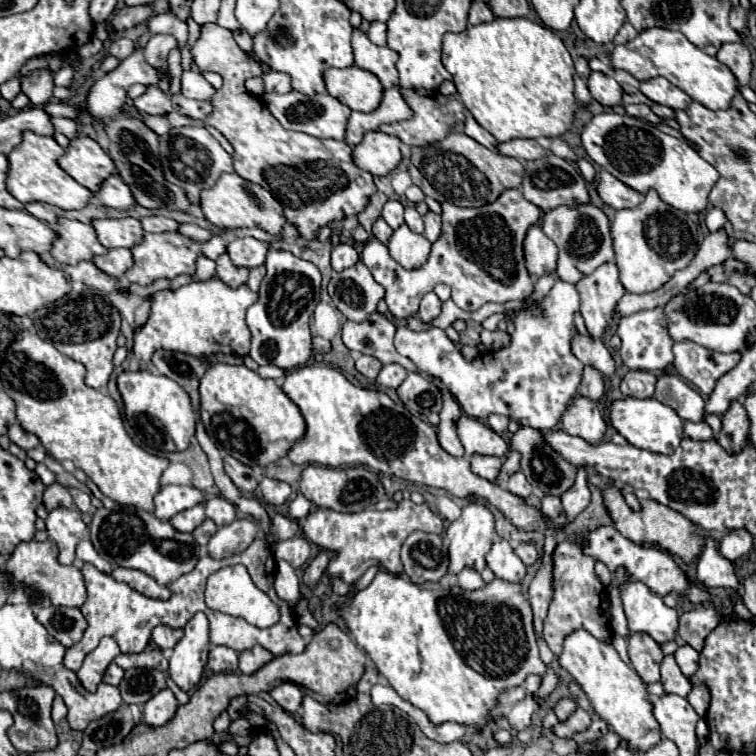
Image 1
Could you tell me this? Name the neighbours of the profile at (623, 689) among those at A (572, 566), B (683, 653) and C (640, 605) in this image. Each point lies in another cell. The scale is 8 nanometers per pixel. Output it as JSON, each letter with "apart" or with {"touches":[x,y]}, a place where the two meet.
{"A":{"touches":[584,630]},"B":"apart","C":"apart"}

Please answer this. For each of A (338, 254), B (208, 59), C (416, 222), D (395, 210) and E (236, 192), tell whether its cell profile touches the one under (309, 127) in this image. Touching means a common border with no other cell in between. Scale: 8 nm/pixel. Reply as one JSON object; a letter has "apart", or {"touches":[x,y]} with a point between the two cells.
{"A":"apart","B":{"touches":[296,130]},"C":"apart","D":"apart","E":"apart"}

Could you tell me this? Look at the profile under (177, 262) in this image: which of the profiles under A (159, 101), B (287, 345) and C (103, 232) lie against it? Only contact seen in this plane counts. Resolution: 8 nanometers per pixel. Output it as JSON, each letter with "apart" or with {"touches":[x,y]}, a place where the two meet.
{"A":"apart","B":"apart","C":{"touches":[139,242]}}

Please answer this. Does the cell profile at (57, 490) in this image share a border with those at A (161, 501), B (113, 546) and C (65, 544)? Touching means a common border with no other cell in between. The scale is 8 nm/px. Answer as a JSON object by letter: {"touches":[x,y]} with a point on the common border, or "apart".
{"A":"apart","B":"apart","C":{"touches":[60,506]}}

